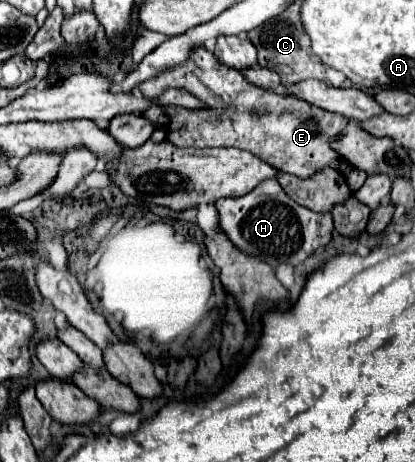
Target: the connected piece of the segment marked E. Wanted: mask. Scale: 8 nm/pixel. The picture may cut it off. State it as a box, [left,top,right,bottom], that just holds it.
[140,47,348,179]

